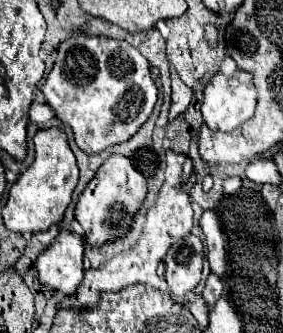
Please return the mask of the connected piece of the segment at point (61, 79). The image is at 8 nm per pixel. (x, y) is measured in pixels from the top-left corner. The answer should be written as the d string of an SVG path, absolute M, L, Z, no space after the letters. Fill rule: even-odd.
M85 34L73 36L57 48L57 60L43 94L55 116L71 126L77 146L87 154L127 142L151 116L157 102L157 86L151 78L149 62L135 46Z

